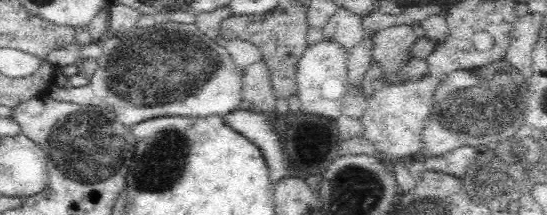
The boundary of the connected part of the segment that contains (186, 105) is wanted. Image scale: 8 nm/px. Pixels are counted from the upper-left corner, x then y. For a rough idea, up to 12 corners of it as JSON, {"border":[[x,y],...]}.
{"border":[[194,23],[103,38],[87,86],[42,95],[129,128],[222,118],[243,74]]}

